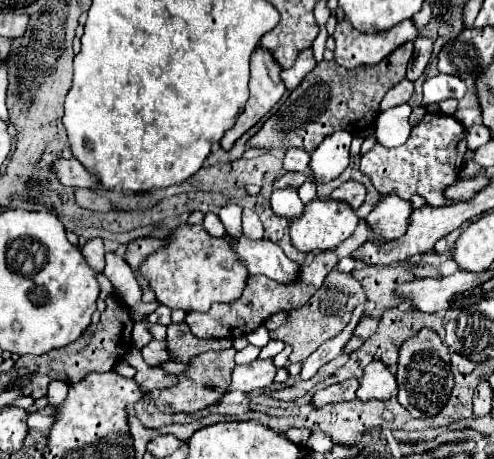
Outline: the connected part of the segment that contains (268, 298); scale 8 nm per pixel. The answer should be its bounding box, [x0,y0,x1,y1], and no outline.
[185,251,339,339]

